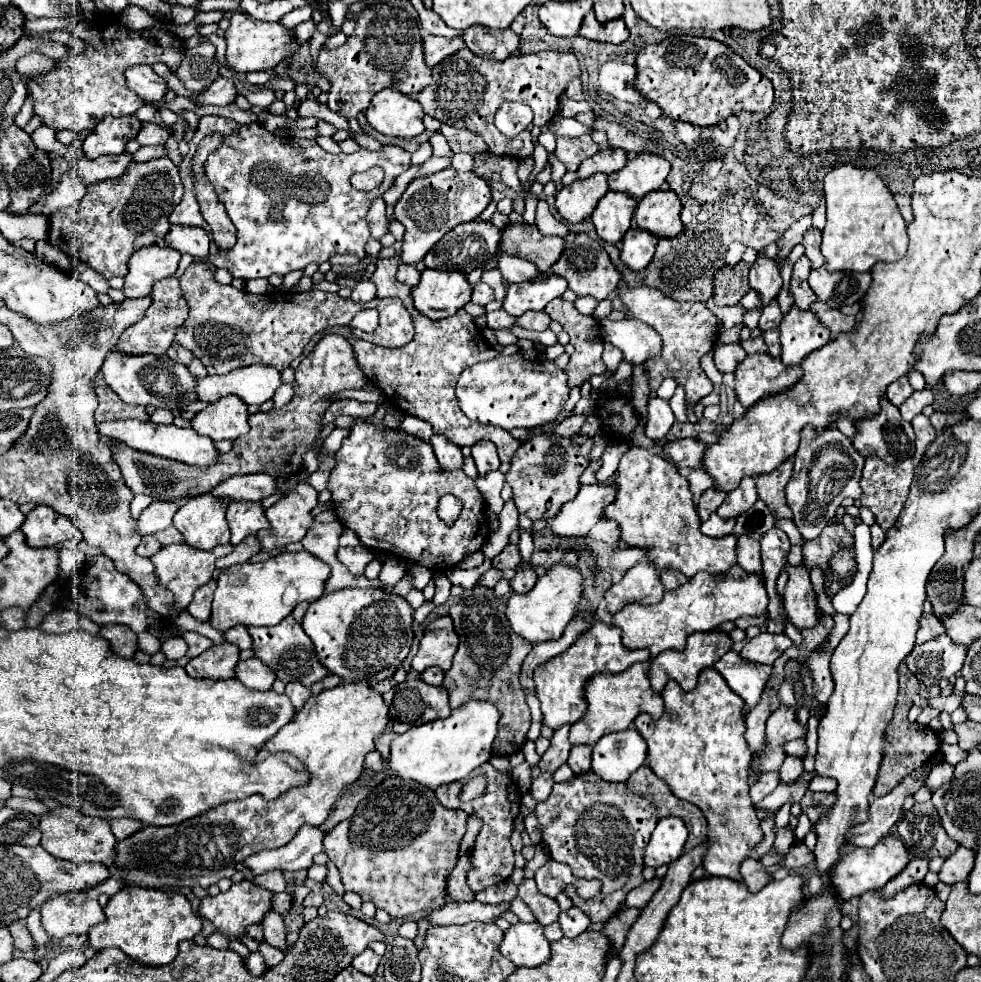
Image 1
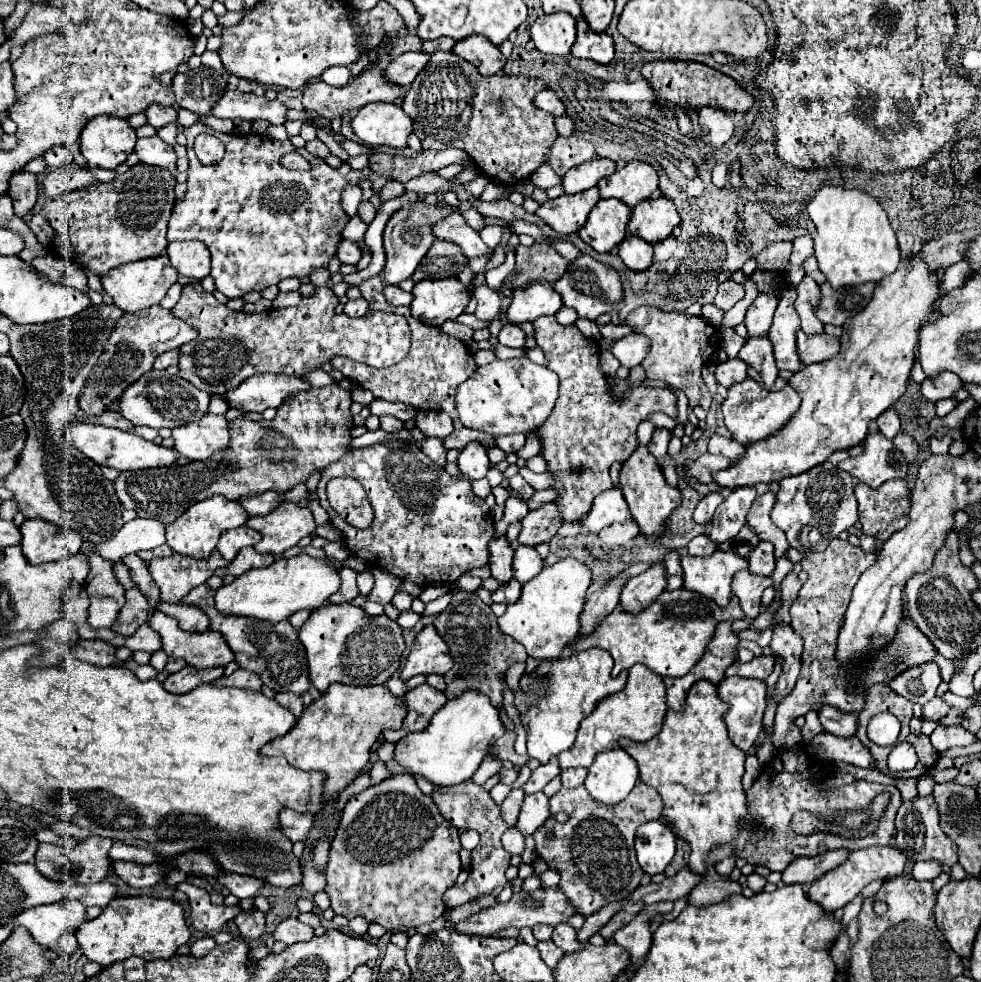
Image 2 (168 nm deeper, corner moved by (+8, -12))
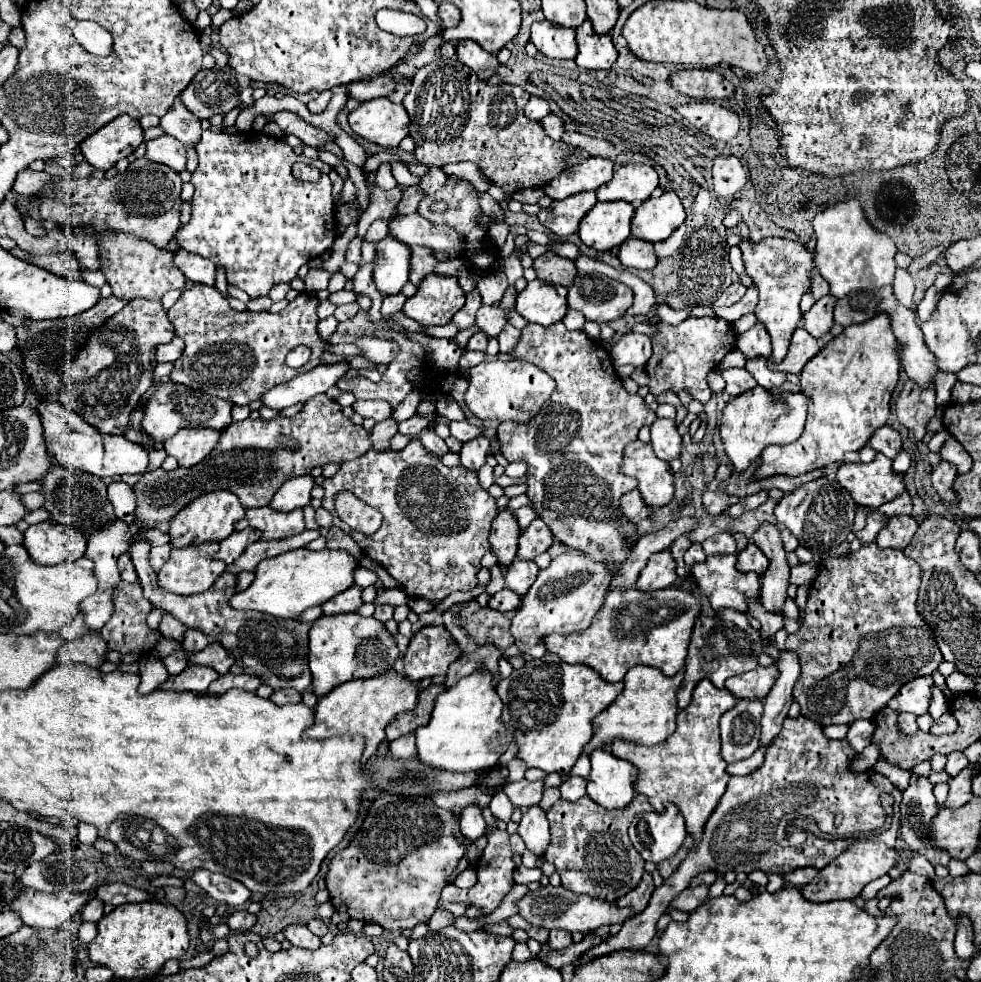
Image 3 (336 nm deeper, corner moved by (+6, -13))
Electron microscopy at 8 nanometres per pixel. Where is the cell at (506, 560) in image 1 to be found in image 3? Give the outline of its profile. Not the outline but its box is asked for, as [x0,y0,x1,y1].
[490,509,520,567]

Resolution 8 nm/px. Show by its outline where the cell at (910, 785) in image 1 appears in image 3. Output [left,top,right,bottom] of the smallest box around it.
[786,867,816,887]

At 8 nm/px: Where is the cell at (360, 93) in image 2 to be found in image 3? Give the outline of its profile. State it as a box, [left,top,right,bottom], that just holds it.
[308,91,332,113]

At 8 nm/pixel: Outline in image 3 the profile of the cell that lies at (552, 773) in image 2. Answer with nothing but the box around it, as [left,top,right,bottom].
[502,779,542,821]

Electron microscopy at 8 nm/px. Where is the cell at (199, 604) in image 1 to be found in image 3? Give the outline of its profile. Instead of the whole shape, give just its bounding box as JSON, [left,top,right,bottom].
[182,629,208,653]

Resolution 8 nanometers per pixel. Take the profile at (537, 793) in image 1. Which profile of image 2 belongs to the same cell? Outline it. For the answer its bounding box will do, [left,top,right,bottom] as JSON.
[516,792,550,834]

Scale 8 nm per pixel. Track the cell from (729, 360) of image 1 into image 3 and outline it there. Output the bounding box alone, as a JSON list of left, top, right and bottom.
[722,369,758,397]

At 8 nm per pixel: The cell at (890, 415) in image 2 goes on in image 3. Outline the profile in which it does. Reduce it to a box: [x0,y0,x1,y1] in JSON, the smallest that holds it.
[870,425,902,459]

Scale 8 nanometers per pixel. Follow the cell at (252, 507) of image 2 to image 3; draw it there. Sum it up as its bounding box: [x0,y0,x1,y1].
[270,475,314,513]

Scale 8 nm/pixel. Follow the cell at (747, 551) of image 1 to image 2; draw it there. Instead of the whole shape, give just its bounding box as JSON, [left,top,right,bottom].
[732,568,772,618]

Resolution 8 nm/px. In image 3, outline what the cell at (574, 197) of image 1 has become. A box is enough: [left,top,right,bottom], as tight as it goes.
[538,191,596,237]

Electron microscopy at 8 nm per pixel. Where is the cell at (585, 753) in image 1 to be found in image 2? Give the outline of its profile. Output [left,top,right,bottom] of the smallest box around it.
[560,768,588,788]

